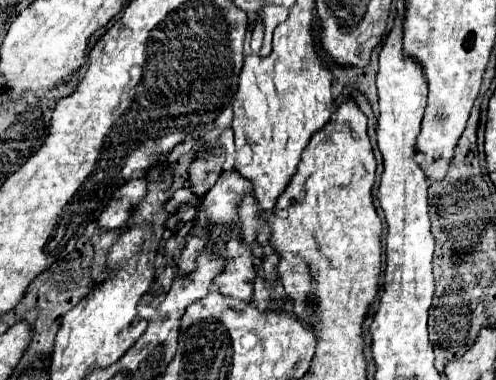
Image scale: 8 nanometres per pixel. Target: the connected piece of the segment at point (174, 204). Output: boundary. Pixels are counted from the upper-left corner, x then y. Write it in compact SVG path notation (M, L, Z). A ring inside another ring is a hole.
M183 187L175 191L173 197L169 199L167 211L169 211L169 213L175 213L181 205L197 205L197 203L199 203L199 199L193 195L193 191L187 187Z

